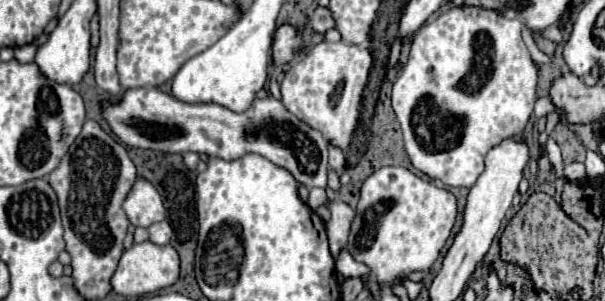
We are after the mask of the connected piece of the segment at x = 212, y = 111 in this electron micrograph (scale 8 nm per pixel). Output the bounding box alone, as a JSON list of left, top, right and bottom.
[103,88,327,188]

